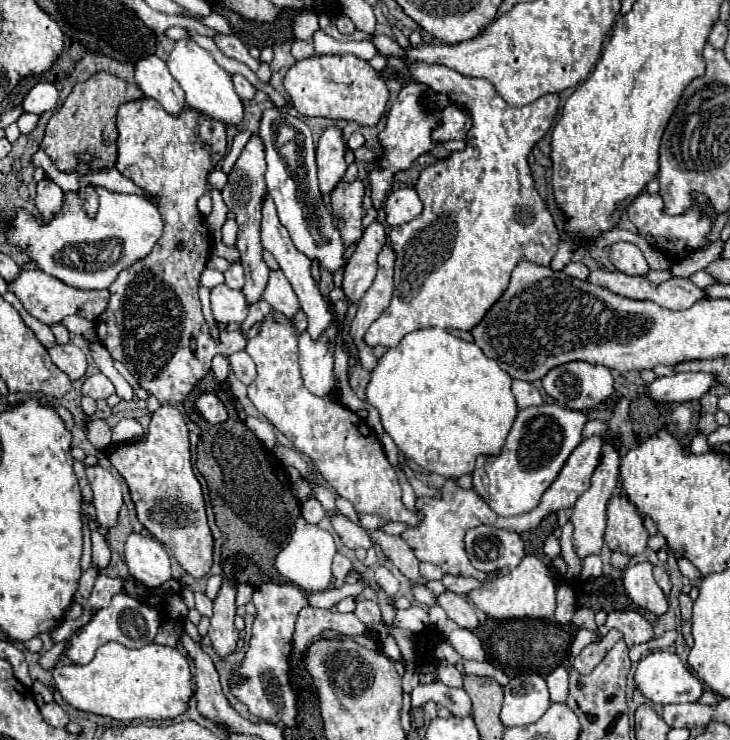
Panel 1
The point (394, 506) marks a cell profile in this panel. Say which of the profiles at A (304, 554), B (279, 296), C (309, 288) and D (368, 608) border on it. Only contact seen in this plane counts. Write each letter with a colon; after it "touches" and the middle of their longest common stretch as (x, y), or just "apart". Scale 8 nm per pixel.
A: apart
B: touches (285, 314)
C: touches (306, 318)
D: apart

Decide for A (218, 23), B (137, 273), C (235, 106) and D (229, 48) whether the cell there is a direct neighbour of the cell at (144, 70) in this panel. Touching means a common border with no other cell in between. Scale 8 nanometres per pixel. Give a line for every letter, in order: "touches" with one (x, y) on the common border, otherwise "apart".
A: apart
B: touches (164, 108)
C: touches (177, 82)
D: apart

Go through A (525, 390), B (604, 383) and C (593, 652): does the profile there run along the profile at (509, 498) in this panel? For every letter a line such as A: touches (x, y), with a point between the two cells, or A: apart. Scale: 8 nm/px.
A: touches (531, 405)
B: touches (569, 407)
C: apart

